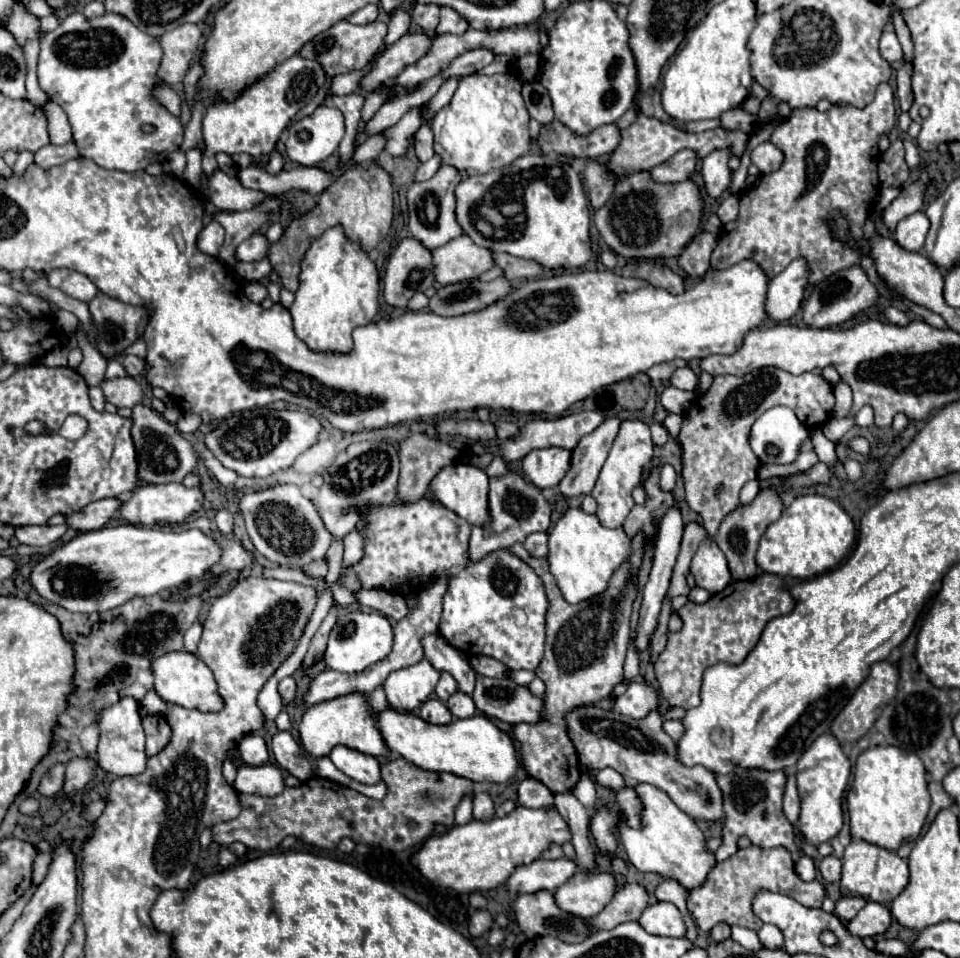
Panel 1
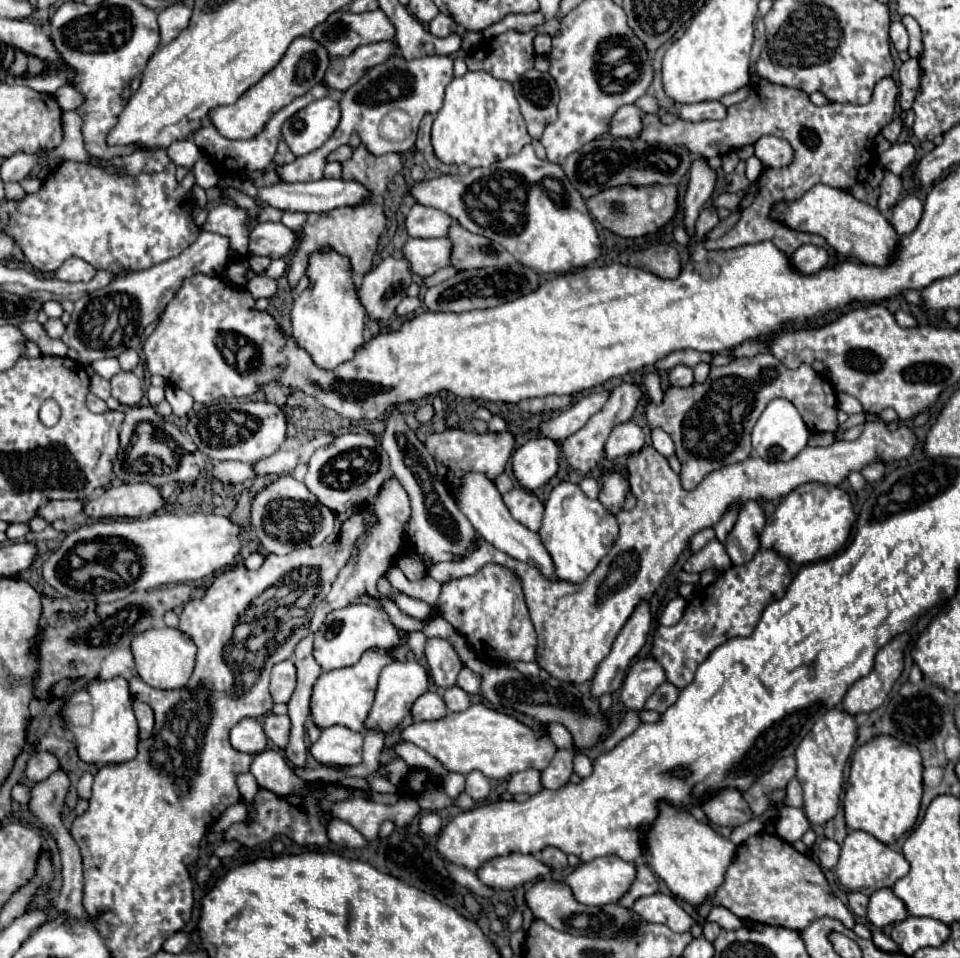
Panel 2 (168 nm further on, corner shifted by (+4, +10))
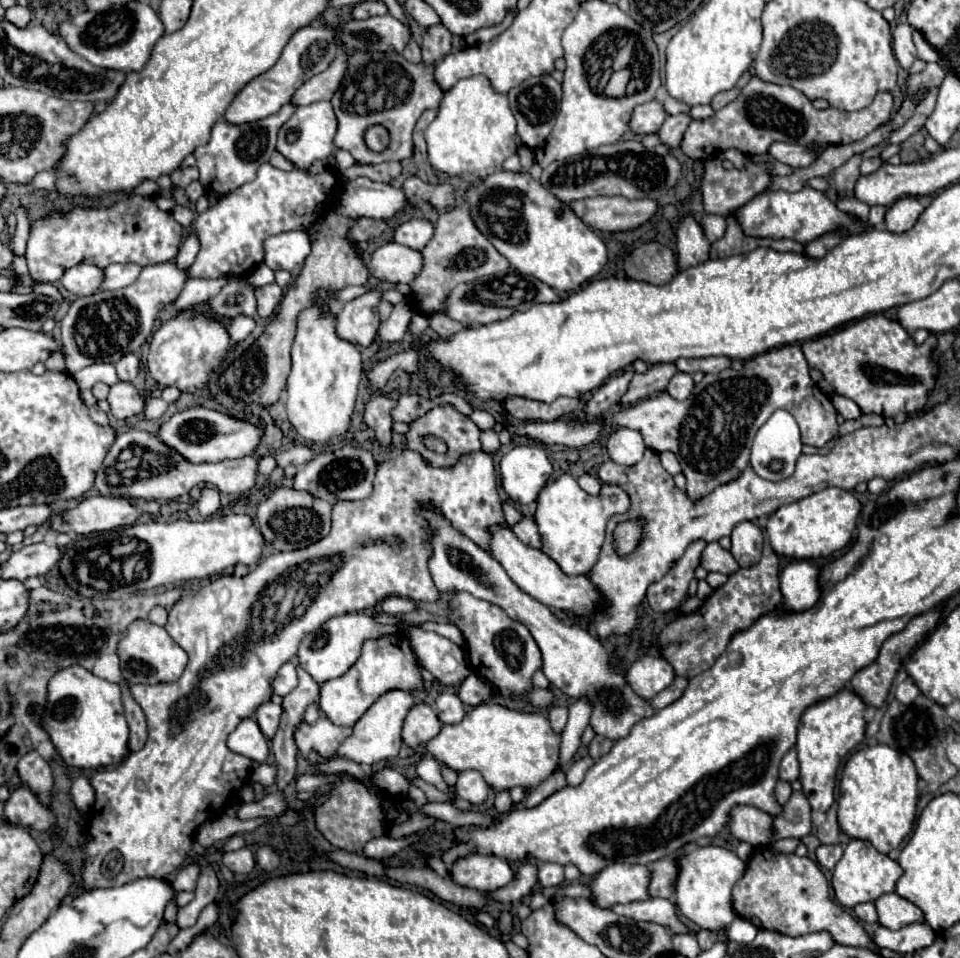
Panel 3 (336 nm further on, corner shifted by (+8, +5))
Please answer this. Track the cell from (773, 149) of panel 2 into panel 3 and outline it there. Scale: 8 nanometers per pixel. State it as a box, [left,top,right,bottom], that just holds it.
[769,142,817,168]

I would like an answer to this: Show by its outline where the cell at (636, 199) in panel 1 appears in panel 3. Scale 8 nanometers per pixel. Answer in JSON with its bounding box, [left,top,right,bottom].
[571,196,657,232]

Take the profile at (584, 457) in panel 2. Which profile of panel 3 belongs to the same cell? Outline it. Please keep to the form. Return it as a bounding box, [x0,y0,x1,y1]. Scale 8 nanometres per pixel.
[621,364,675,404]

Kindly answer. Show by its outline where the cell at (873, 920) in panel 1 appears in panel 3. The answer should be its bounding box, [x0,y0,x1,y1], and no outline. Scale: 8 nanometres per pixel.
[875,892,923,930]

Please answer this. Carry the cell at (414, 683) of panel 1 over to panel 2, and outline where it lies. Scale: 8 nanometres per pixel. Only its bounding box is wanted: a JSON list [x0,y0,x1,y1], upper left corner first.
[365,661,427,735]

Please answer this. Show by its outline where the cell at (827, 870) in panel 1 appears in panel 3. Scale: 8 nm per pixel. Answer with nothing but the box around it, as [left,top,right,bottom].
[815,844,843,870]

